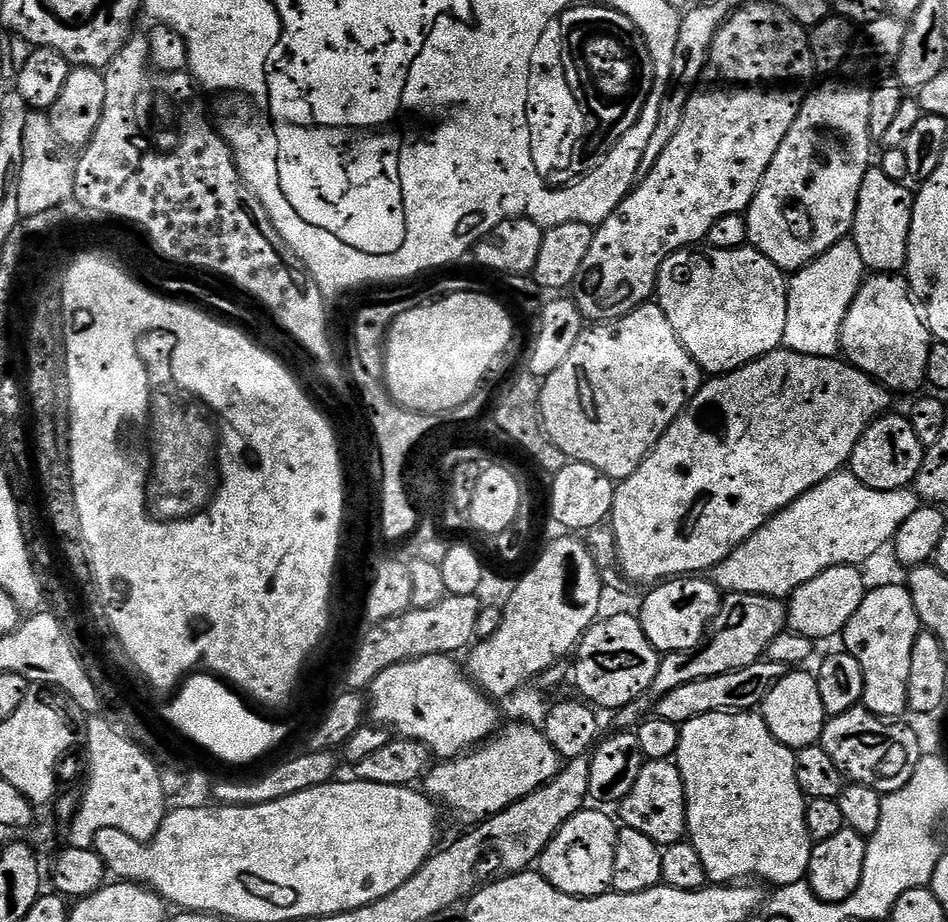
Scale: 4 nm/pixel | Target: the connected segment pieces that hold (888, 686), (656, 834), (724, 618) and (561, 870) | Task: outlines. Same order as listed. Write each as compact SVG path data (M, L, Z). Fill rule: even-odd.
M884 584L881 588L865 591L862 606L854 610L854 618L842 633L843 647L862 666L864 679L863 707L875 716L900 718L909 711L908 687L910 686L910 658L916 636L922 625L914 610L914 602L907 587L900 584Z
M645 760L634 790L618 805L618 820L623 827L646 834L655 844L667 846L685 839L688 830L688 799L682 774L672 760Z
M729 592L721 599L720 612L712 623L710 635L694 652L670 652L661 659L660 669L650 689L659 698L702 678L742 670L767 653L770 642L788 628L788 610L783 599L775 596L759 596L745 592Z
M604 812L574 814L552 837L538 861L538 871L550 886L571 896L600 896L612 888L618 824Z

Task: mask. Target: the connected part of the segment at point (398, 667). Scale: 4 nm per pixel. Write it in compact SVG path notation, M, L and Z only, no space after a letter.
M427 656L398 662L382 670L382 674L378 674L370 685L371 719L377 725L387 726L405 740L422 742L433 757L441 761L455 760L457 756L485 743L501 727L500 712L492 705L495 703L476 687L469 673L461 665L460 669L454 661L452 656Z

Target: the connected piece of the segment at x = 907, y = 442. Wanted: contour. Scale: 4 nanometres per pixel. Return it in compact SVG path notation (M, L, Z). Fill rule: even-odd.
M892 415L877 416L862 438L858 438L858 446L852 451L850 471L876 491L898 491L915 485L916 475L924 461L926 449L922 442L918 442L911 419L907 415Z

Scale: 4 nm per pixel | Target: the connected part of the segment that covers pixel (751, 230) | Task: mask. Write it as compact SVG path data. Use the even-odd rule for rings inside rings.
M840 78L829 79L832 81L821 88L813 87L805 96L798 118L794 118L794 126L790 126L790 134L782 138L782 146L778 146L778 154L774 154L756 197L746 210L748 244L788 274L814 262L851 233L858 190L862 190L862 178L866 178L873 163L874 138L870 134L872 88L863 88L856 80L836 79Z

